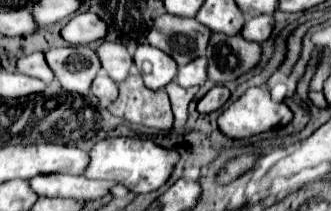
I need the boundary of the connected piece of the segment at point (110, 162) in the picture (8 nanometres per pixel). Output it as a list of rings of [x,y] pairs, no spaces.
[[[106,137],[98,141],[90,151],[90,163],[86,171],[82,173],[88,179],[102,179],[102,181],[114,181],[132,193],[150,193],[156,191],[166,183],[170,177],[174,163],[178,159],[176,151],[166,151],[158,147],[150,139],[134,139],[134,137]]]

